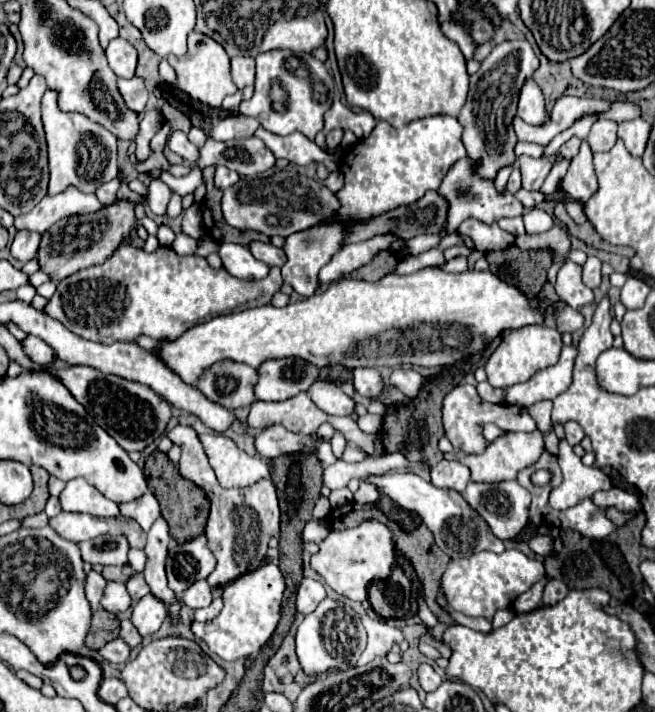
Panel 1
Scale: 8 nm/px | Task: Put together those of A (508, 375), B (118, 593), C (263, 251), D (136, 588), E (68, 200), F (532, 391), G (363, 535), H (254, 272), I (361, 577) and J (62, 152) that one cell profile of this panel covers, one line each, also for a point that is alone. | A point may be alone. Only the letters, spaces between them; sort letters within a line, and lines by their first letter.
A
B
C
D
E
F
G I
H
J

